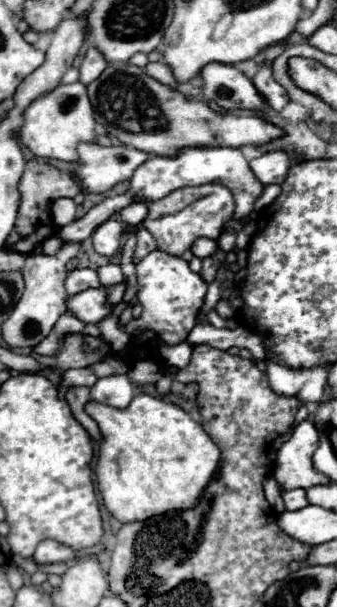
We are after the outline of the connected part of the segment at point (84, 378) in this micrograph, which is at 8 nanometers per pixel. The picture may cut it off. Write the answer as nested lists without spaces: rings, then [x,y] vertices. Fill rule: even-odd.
[[[77,368],[77,370],[65,370],[63,374],[63,382],[59,384],[59,390],[65,392],[65,388],[69,386],[93,386],[97,382],[97,376],[91,368]]]

